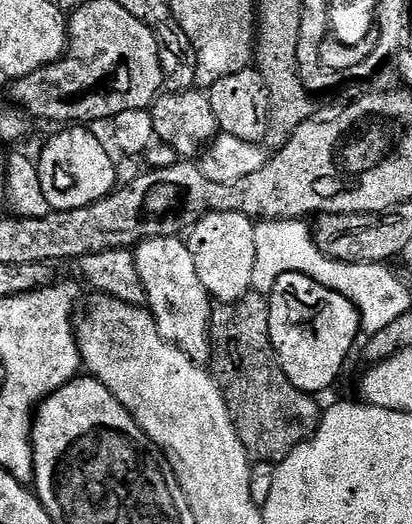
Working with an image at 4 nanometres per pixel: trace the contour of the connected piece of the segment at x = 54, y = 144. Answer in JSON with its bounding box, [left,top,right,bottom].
[37,125,117,210]

